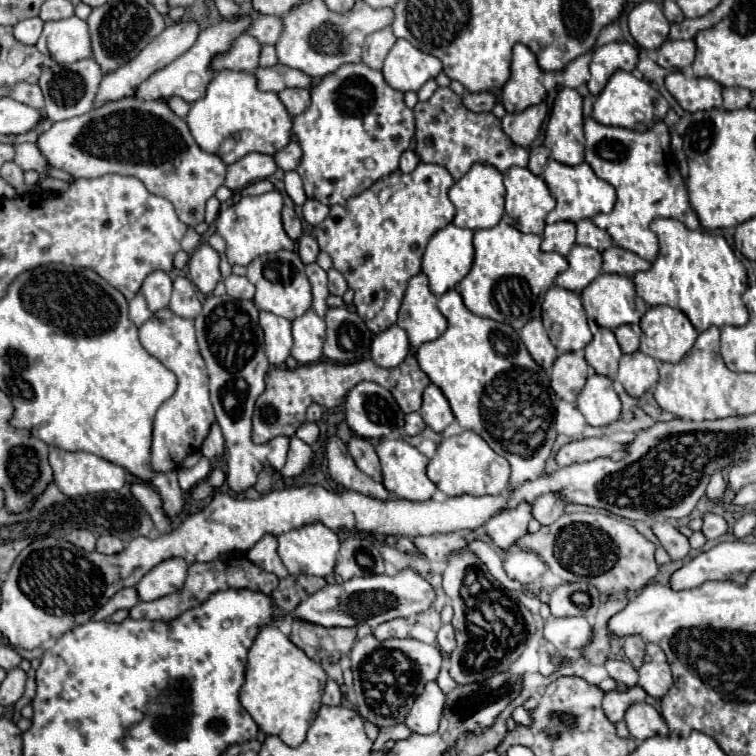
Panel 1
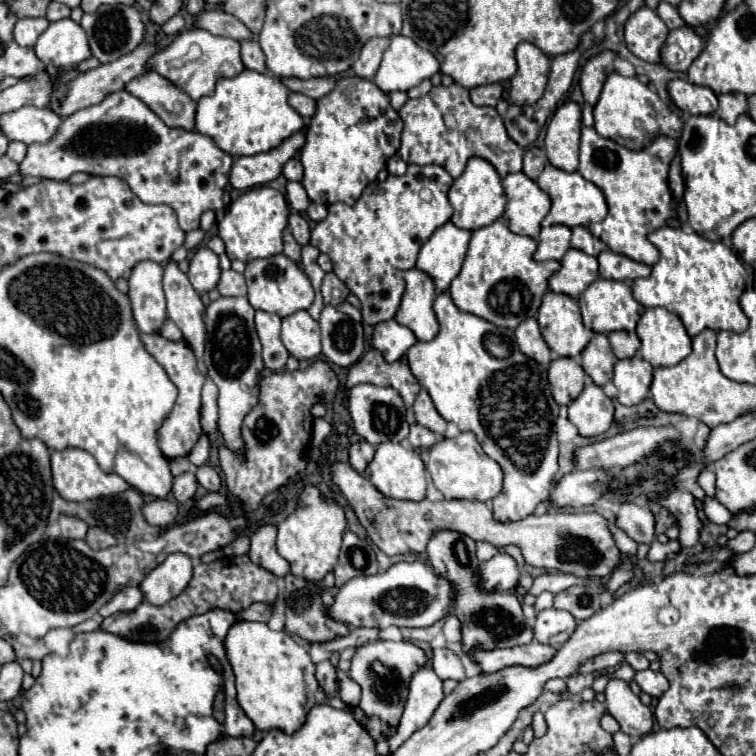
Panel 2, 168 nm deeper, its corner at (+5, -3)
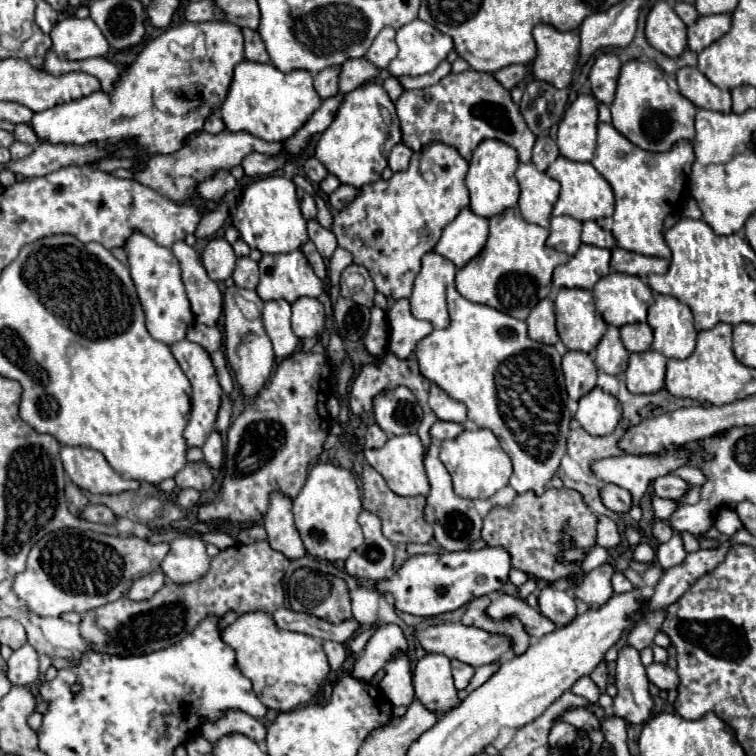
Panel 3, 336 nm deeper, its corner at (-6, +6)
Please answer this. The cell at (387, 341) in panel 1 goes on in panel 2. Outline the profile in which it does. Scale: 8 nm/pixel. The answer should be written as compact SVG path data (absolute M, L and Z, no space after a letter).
M395 319L377 325L371 337L371 347L377 349L389 363L401 359L409 351L409 347L415 343L417 339L413 331L405 329L403 325L397 325Z

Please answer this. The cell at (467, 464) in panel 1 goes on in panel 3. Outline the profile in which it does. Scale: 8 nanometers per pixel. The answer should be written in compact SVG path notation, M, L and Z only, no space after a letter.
M484 428L464 430L460 436L452 440L444 440L440 450L440 460L452 476L454 492L470 500L474 498L488 500L500 488L504 488L512 476L512 460L508 460L508 454L502 450L498 438Z

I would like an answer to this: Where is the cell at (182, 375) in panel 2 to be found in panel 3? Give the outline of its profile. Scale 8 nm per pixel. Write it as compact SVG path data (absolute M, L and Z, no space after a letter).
M182 340L180 344L172 344L172 354L174 358L178 360L180 368L184 370L184 374L188 376L190 384L192 384L192 412L190 412L190 420L188 420L188 426L184 430L184 438L188 442L188 446L202 446L204 440L208 438L208 432L212 432L214 428L214 420L216 420L216 414L218 414L218 408L220 408L220 396L222 396L222 388L218 384L218 376L216 376L216 370L214 370L214 364L210 360L210 354L190 342L190 340Z

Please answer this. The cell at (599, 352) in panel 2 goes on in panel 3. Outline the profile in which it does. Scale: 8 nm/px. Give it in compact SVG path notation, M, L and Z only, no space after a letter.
M608 326L604 338L596 346L596 368L606 374L622 374L628 368L628 358L630 352L624 348L618 328Z

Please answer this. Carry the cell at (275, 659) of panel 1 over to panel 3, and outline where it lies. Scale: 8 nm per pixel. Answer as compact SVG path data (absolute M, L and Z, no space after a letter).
M266 612L242 614L222 630L222 640L236 652L236 668L252 682L254 694L266 708L288 712L312 702L321 692L324 678L330 672L322 644L308 634L276 628Z

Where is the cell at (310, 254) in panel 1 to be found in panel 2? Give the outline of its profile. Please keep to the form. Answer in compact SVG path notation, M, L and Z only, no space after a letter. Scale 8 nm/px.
M291 213L289 217L289 229L293 233L293 237L297 239L297 243L303 247L303 245L309 245L309 237L311 237L311 231L309 231L309 225L307 221L297 215L297 213Z

